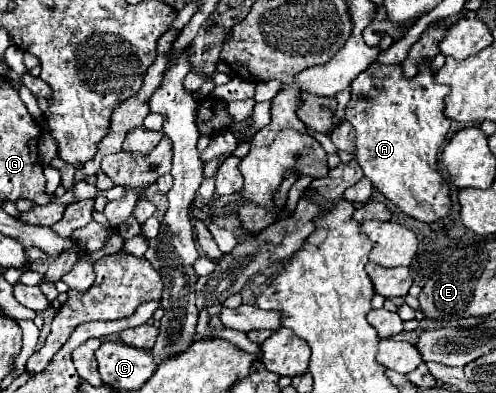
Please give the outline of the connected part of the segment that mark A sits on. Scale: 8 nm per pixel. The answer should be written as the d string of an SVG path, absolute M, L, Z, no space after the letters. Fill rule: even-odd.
M373 63L369 69L353 79L353 97L345 109L345 119L357 133L355 157L365 177L369 177L373 185L409 217L423 223L435 223L451 213L449 185L437 169L437 157L451 127L451 121L443 115L443 99L449 93L449 87L437 85L433 81L433 71L425 63L419 69L419 75L415 75L413 79L405 79L399 65Z

